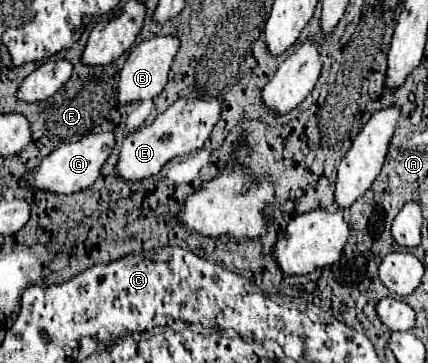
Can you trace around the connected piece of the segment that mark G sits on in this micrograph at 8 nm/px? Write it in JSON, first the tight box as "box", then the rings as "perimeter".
{"box":[24,134,114,194],"perimeter":[[[92,134],[88,138],[82,138],[72,144],[64,144],[58,150],[50,152],[34,170],[30,170],[24,180],[28,188],[32,190],[44,190],[44,192],[54,192],[54,194],[74,194],[90,184],[100,176],[100,168],[106,162],[108,154],[112,152],[114,146],[114,134]]]}

